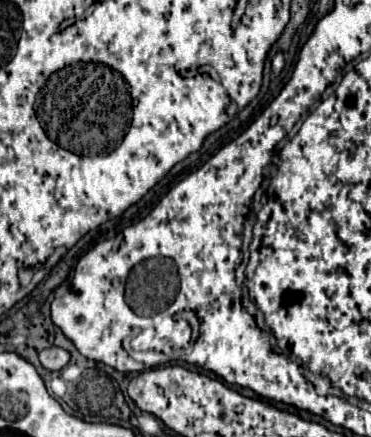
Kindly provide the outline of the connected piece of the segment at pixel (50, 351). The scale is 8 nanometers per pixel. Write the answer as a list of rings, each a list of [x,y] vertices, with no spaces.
[[[46,348],[40,352],[40,362],[46,370],[62,370],[70,362],[70,354],[62,348]]]

